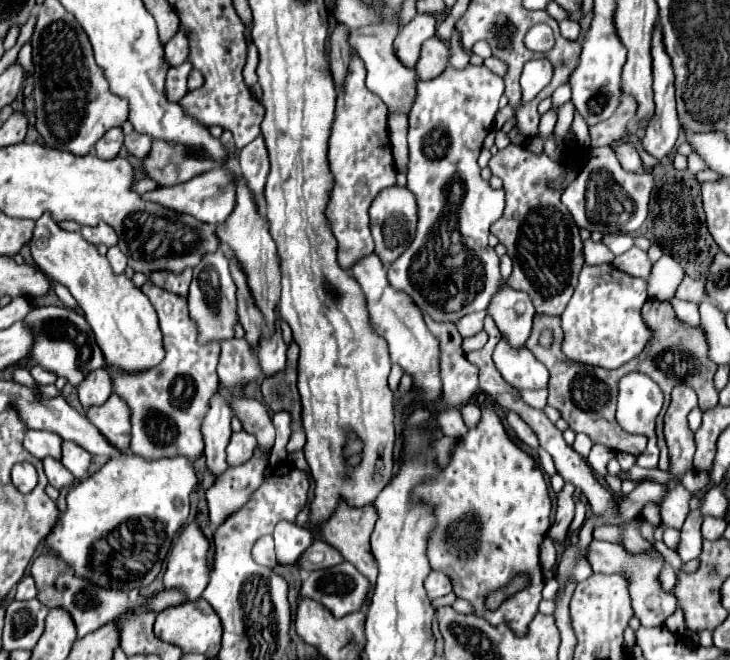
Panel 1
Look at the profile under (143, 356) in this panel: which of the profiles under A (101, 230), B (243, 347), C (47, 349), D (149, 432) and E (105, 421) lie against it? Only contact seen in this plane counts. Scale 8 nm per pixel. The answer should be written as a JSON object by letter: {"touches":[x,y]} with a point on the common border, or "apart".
{"A":{"touches":[86,240]},"B":"apart","C":{"touches":[93,335]},"D":{"touches":[162,340]},"E":"apart"}

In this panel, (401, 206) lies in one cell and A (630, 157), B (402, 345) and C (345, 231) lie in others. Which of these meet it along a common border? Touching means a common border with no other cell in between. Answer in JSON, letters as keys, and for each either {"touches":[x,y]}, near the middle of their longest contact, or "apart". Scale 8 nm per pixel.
{"A":"apart","B":{"touches":[380,259]},"C":{"touches":[369,214]}}

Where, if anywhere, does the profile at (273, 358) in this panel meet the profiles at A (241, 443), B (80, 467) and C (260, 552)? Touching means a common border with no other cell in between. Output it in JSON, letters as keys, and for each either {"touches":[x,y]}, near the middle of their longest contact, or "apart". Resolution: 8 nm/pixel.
{"A":"apart","B":"apart","C":"apart"}

